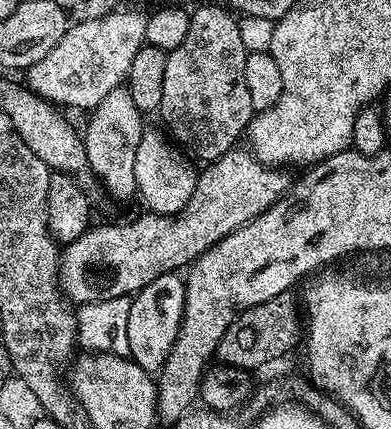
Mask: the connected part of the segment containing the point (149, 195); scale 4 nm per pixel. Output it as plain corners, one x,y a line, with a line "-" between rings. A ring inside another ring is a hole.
160,125
157,126
144,127
137,152
136,187
154,215
175,215
191,200
196,190
199,168
195,166
196,161
193,158
192,161
187,156
189,154
168,133
166,135

